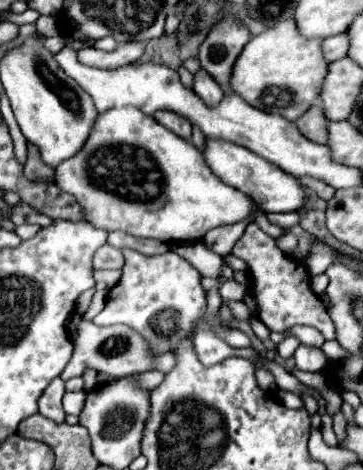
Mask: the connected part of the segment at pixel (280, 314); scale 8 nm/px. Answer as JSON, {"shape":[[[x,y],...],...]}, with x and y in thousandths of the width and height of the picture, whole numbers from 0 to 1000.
{"shape":[[[705,472],[683,477],[672,502],[650,515],[639,540],[683,557],[700,630],[711,638],[711,677],[749,706],[782,706],[815,689],[837,689],[882,702],[898,723],[926,719],[926,698],[915,689],[915,677],[893,660],[882,634],[854,613],[854,583],[843,566],[810,549],[793,549],[782,536],[771,536],[755,506],[727,498]]]}

